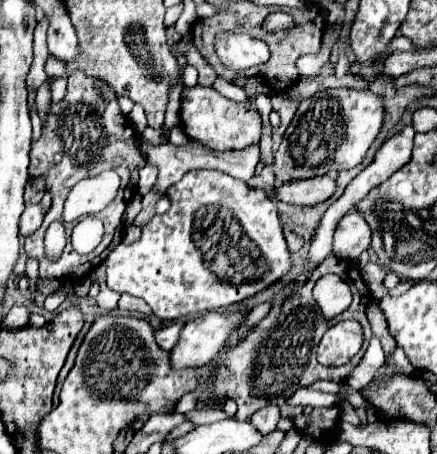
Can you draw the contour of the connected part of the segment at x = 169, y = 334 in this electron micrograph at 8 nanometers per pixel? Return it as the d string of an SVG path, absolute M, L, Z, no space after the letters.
M174 321L174 323L158 329L158 331L156 331L156 341L158 341L158 345L160 345L162 349L166 349L166 351L174 349L174 345L178 343L178 333L182 331L182 325L184 325L182 321Z

